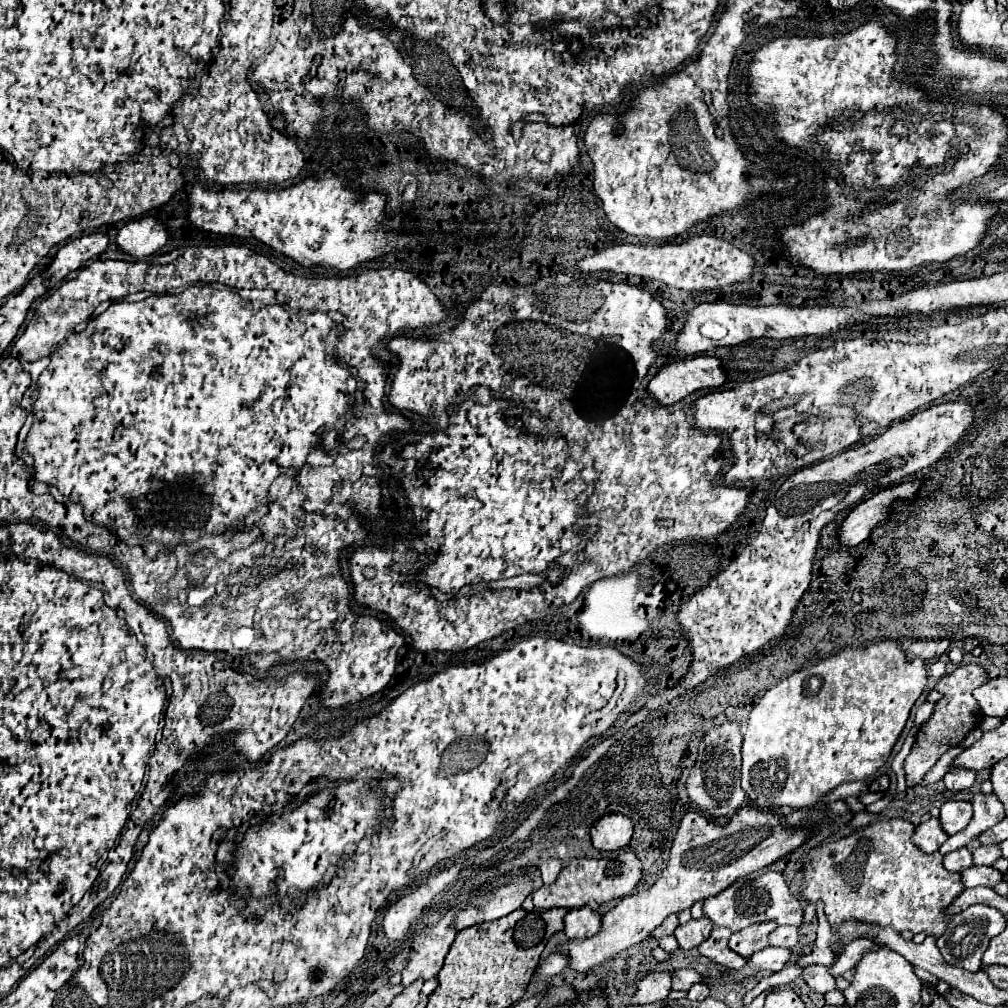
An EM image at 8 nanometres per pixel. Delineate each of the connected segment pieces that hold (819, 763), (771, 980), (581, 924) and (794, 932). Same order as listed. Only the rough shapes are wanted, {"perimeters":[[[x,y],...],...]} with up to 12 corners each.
{"perimeters":[[[897,642],[845,648],[751,710],[741,782],[813,806],[887,762],[927,686]],[[795,964],[780,972],[762,978],[745,995],[749,1005],[770,987],[778,988],[791,983],[801,975],[803,968]],[[589,906],[569,910],[563,920],[567,938],[591,938],[601,914]],[[777,926],[771,946],[793,948],[799,942],[797,926]]]}

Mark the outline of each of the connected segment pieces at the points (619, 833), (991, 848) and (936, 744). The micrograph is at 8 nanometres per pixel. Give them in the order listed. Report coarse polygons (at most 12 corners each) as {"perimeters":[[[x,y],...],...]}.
{"perimeters":[[[605,814],[591,828],[597,850],[629,844],[633,822]],[[995,844],[977,846],[973,864],[991,866],[999,858]],[[979,664],[943,676],[933,718],[903,764],[907,786],[977,726]]]}

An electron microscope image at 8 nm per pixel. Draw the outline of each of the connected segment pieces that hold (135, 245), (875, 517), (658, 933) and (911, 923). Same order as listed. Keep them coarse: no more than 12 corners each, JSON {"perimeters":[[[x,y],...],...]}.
{"perimeters":[[[153,216],[129,220],[115,244],[147,258],[169,240]],[[919,482],[879,490],[837,528],[841,546],[857,546],[889,518],[889,506],[917,496]],[[669,914],[657,930],[653,930],[655,940],[665,934],[673,934],[679,926],[675,914]],[[881,818],[803,858],[803,898],[939,938],[959,872]]]}

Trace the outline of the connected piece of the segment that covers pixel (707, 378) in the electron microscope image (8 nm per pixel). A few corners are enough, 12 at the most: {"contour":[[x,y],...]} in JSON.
{"contour":[[713,356],[673,360],[649,382],[663,406],[713,390],[727,374]]}

